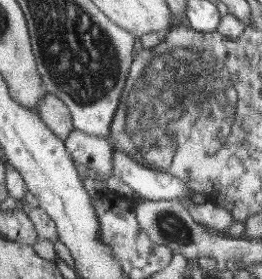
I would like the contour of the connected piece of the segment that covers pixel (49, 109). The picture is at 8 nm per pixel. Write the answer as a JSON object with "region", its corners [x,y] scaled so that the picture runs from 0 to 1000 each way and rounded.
{"region":[[[176,333],[141,384],[149,384],[153,419],[195,459],[202,480],[218,484],[218,495],[244,502],[263,491],[282,459],[275,405],[252,369],[218,344]]]}

